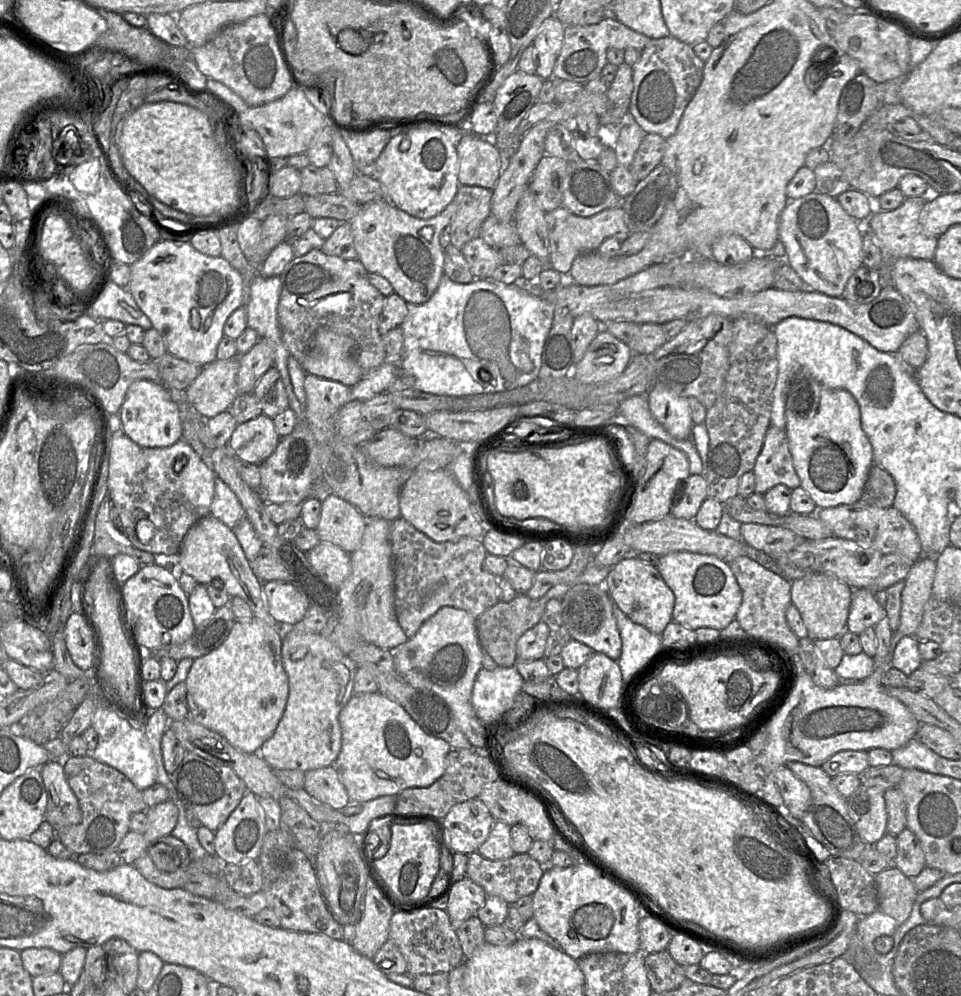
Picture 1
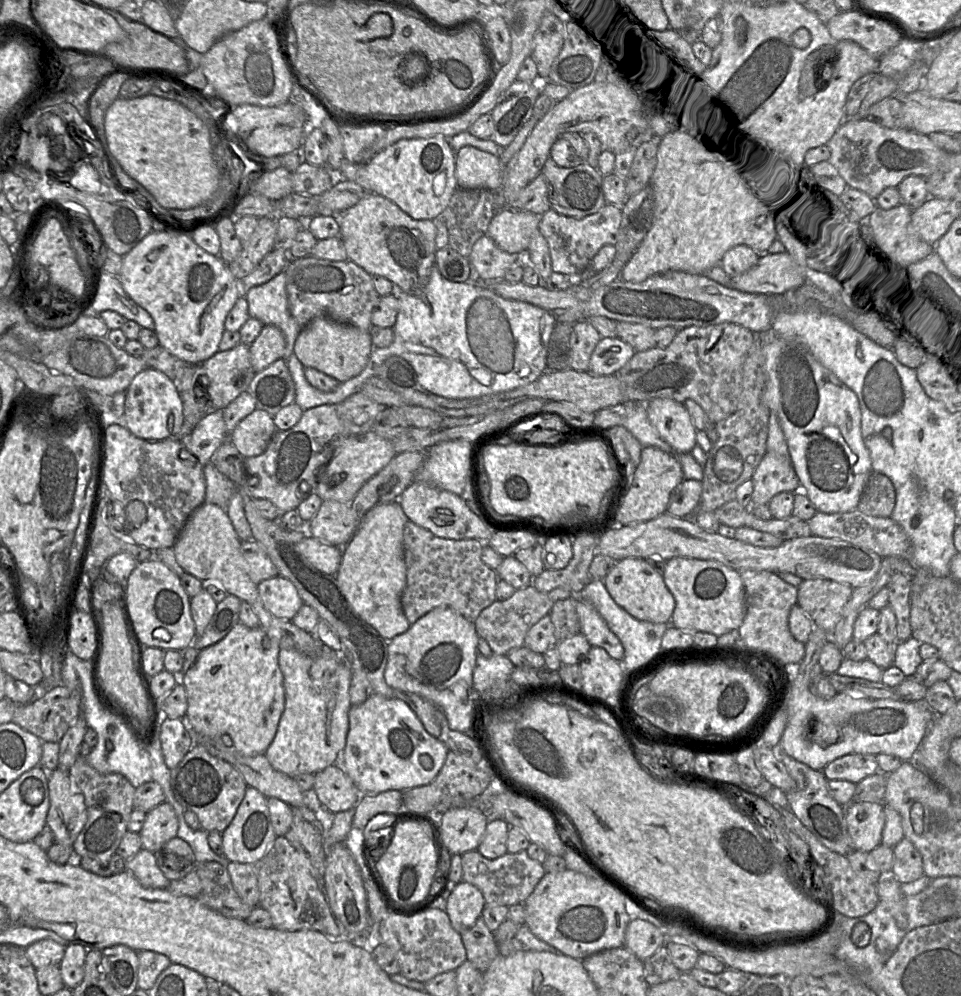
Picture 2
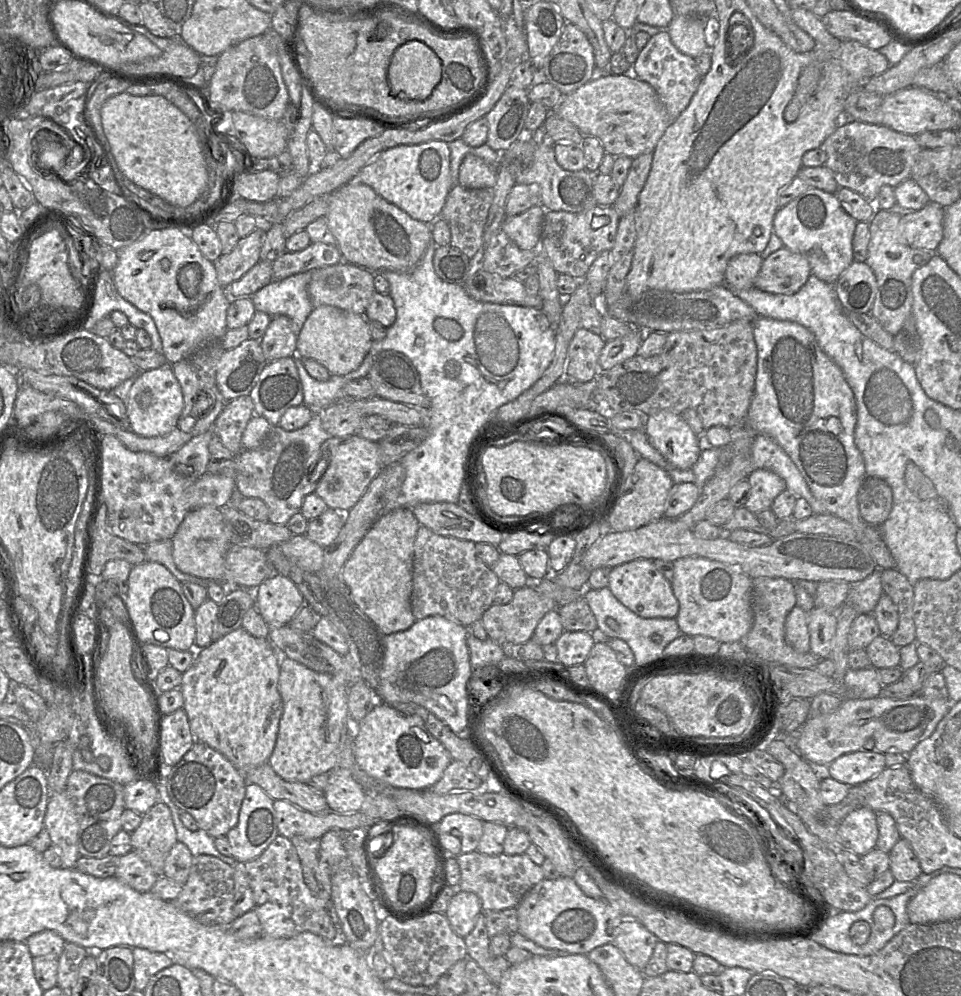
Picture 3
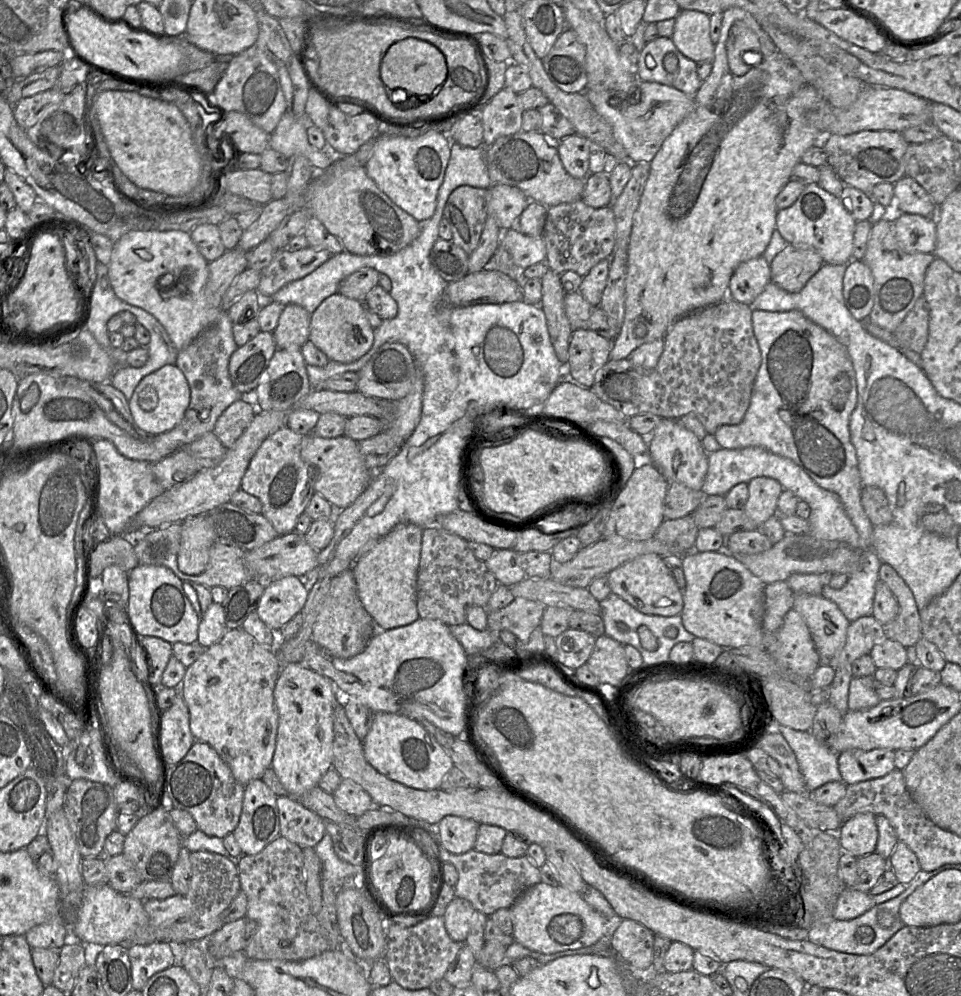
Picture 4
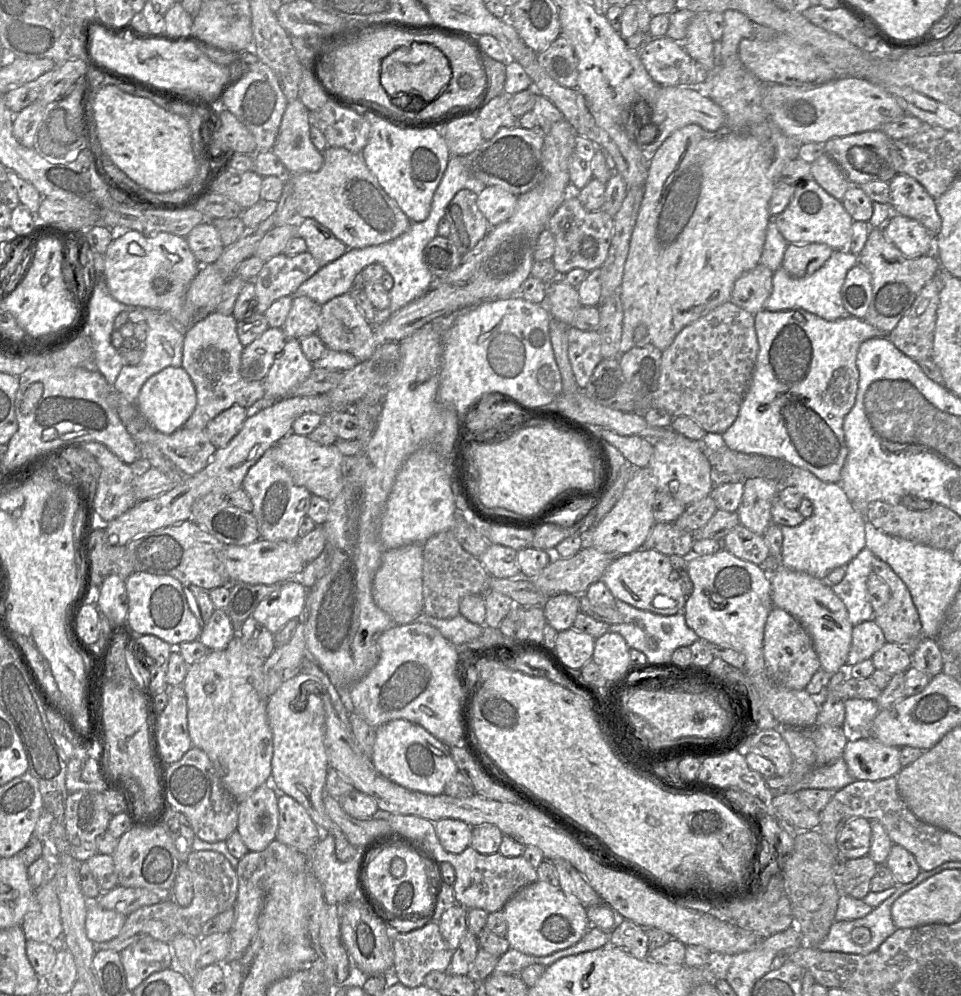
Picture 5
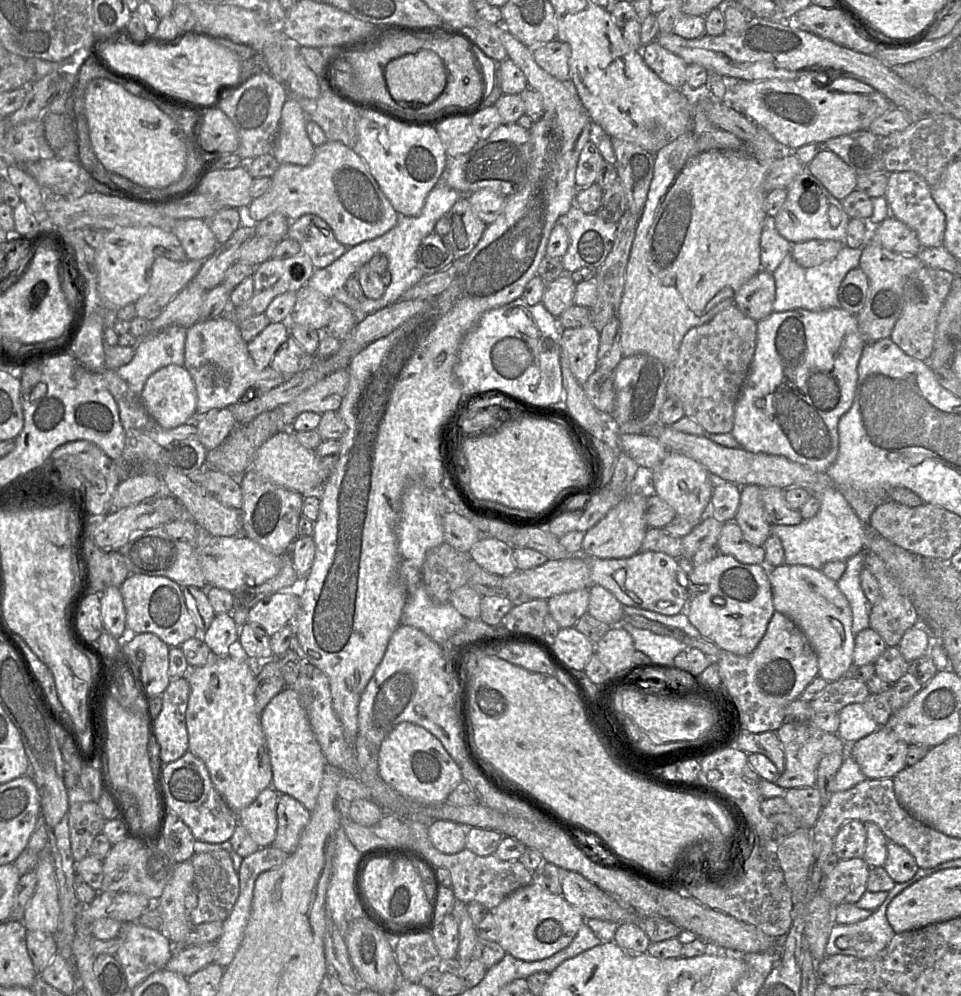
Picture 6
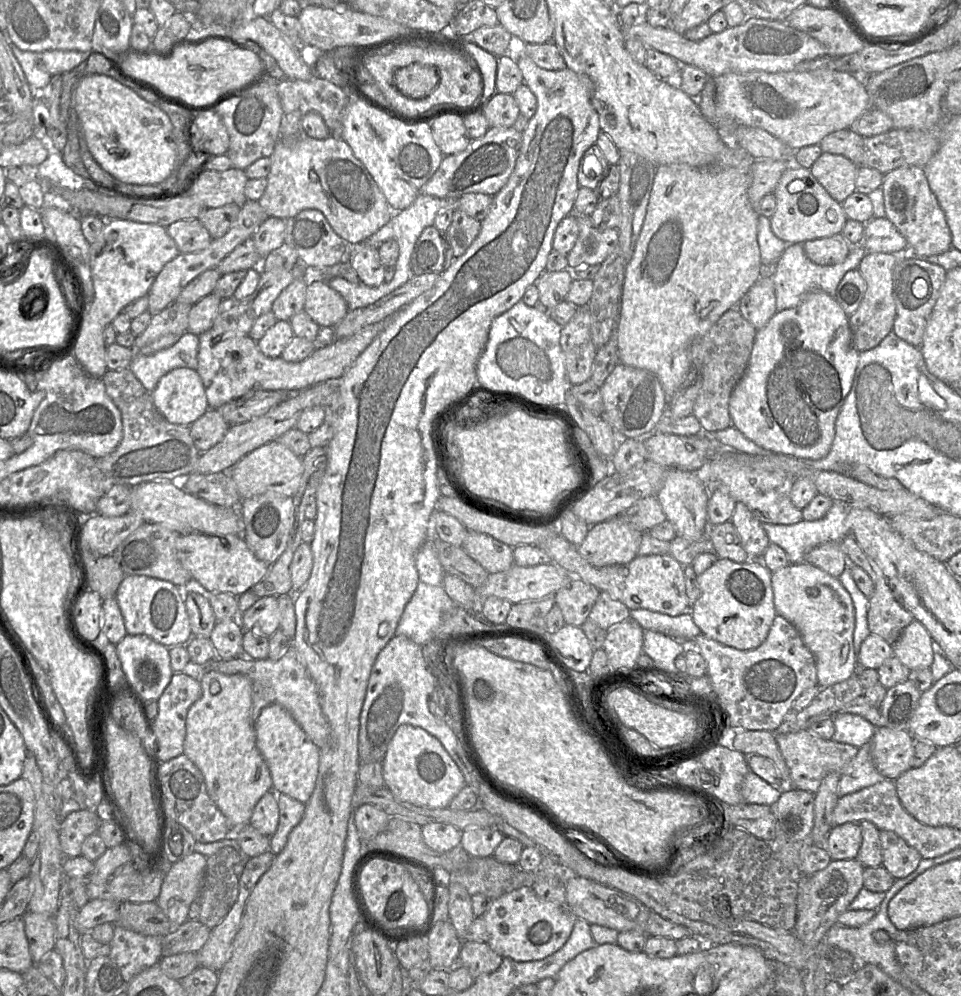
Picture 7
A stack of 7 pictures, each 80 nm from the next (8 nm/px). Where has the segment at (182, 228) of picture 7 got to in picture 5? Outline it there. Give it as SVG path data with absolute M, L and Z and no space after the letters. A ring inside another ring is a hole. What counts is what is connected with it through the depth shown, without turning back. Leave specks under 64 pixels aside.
M208 222L195 226L185 238L200 265L215 263L224 250L219 232Z

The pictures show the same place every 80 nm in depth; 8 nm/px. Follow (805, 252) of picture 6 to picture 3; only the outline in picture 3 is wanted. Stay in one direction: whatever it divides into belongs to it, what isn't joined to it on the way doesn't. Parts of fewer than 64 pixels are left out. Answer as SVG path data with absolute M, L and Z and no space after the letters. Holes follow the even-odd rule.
M782 247L763 260L753 288L772 294L791 295L799 291L810 275L807 258Z

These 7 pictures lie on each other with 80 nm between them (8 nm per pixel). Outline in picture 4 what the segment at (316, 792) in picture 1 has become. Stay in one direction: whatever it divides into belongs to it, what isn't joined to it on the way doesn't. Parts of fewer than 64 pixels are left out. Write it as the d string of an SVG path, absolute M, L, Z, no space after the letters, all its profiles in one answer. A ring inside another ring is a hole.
M342 779L332 796L342 811L353 816L362 815L374 805L370 795L351 779Z

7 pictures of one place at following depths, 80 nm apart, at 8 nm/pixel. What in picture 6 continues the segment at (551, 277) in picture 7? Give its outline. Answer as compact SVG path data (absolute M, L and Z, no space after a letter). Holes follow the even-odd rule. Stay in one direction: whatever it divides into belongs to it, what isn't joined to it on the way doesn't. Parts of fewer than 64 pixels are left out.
M563 273L557 279L546 283L542 304L556 318L574 305L576 283L570 274Z

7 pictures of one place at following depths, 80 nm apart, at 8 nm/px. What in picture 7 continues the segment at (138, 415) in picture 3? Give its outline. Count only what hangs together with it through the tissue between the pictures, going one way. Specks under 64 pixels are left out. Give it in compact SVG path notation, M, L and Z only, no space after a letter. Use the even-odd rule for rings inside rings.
M176 368L162 376L151 398L168 422L182 426L190 426L209 409L202 380L189 368Z

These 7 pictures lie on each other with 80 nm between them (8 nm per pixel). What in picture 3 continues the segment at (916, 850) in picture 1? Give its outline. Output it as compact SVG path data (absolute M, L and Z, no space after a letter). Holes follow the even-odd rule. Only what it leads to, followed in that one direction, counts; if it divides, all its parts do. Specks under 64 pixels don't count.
M901 838L889 853L890 871L895 881L914 882L922 874L918 857L910 843Z

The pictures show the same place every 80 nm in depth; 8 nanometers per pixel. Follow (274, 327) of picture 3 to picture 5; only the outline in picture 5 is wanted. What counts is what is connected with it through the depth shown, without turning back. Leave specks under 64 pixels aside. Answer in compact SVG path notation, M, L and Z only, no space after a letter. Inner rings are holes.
M307 296L293 297L291 309L281 327L286 339L296 339L317 332L321 305Z

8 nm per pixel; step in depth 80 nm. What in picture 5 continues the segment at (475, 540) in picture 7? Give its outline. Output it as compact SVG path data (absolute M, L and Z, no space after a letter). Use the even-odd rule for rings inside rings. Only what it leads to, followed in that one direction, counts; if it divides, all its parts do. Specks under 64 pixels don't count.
M488 543L487 549L477 558L490 576L497 578L517 578L521 576L517 563L517 550L513 548Z

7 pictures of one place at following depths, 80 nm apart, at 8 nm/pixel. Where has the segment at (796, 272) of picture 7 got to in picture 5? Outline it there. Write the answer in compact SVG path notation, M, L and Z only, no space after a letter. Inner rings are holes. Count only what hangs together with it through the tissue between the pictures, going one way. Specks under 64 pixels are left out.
M834 251L829 260L815 273L805 278L791 277L780 267L772 278L772 293L766 300L764 310L783 311L801 308L827 321L835 321L850 316L845 309L841 288L847 272L859 263L859 256L850 251Z

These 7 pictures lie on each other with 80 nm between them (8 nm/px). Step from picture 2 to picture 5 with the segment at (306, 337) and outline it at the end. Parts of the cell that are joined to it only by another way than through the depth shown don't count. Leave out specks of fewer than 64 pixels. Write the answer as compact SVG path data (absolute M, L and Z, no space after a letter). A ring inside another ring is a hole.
M349 293L332 298L321 305L319 325L316 334L330 350L347 352L358 359L368 360L377 348L375 327L366 320Z

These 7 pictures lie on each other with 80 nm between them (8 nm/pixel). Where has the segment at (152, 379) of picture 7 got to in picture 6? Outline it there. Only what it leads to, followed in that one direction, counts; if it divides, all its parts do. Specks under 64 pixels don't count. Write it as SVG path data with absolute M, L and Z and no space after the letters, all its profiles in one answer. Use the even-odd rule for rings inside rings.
M171 326L160 332L149 332L139 339L133 359L116 372L131 389L141 394L148 377L168 365L184 366L186 329Z

